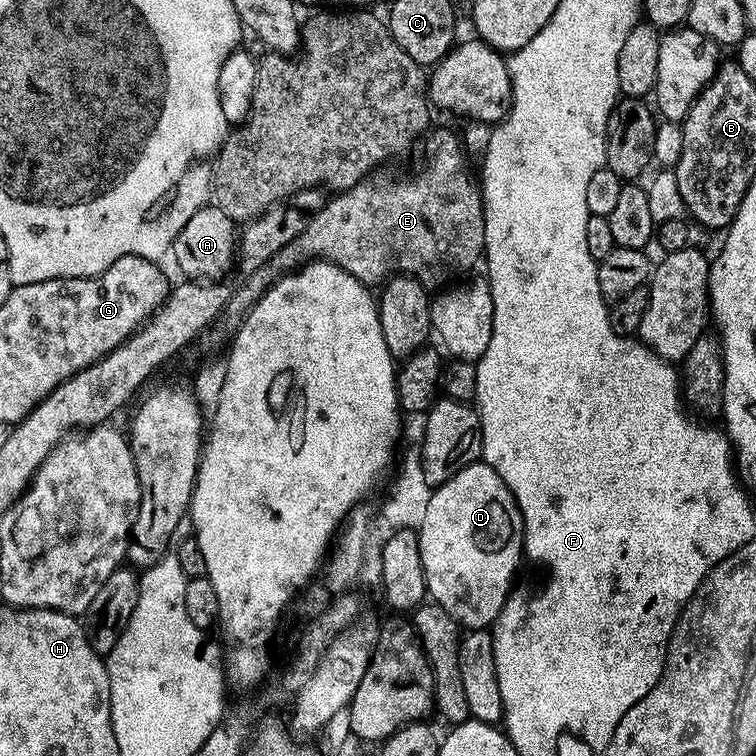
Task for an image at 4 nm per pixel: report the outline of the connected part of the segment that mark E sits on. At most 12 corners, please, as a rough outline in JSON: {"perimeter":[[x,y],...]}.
{"perimeter":[[423,137],[243,277],[203,343],[227,345],[281,276],[328,260],[365,286],[440,290],[484,255],[460,140]]}

